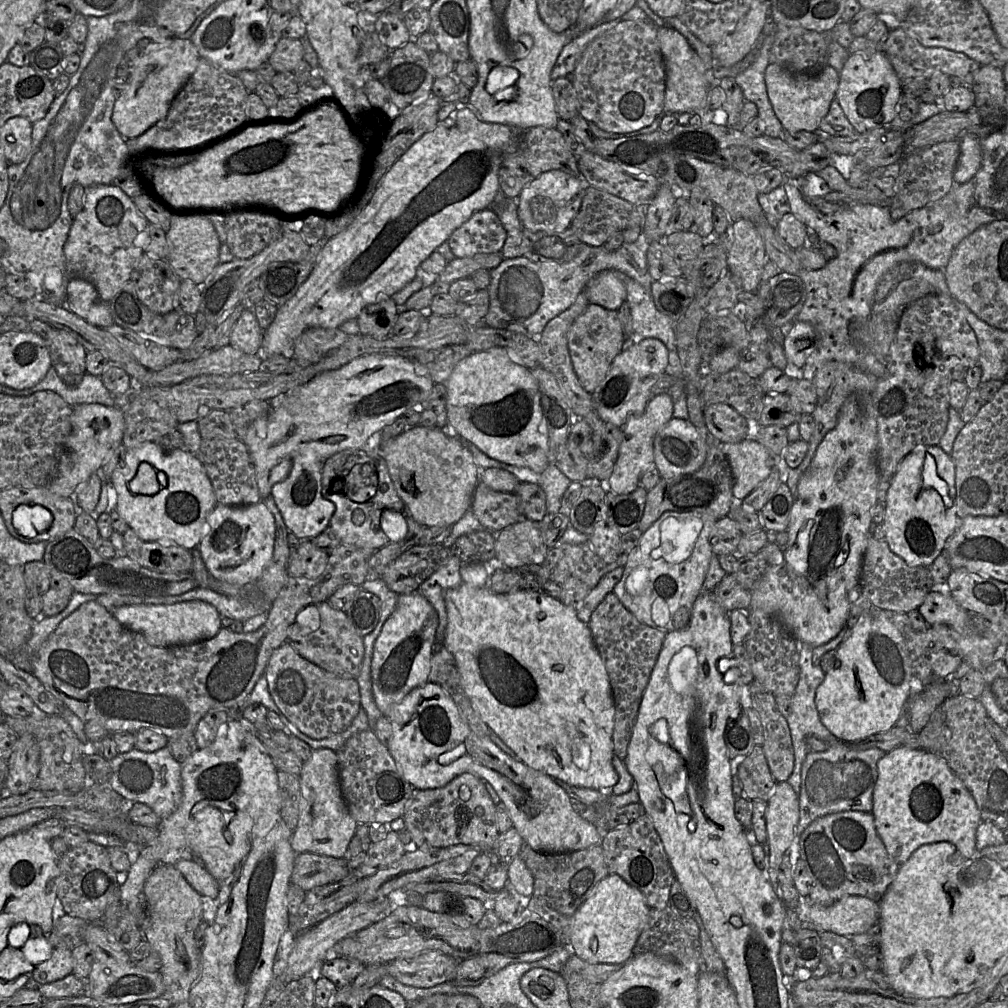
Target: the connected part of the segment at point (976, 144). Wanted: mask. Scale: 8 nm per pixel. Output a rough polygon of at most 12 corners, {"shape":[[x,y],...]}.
{"shape":[[965,134],[954,184],[969,181],[982,162],[981,138]]}

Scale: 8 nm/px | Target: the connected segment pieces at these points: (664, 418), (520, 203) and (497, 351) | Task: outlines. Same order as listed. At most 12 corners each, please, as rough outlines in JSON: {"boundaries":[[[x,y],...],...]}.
{"boundaries":[[[668,393],[619,427],[608,491],[628,494],[654,463],[654,438],[673,418]],[[550,170],[517,197],[530,231],[571,226],[589,184]],[[503,347],[445,382],[448,425],[496,460],[541,474],[539,384]]]}

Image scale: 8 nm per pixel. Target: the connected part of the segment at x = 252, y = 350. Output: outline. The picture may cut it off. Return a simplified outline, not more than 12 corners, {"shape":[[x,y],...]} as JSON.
{"shape":[[244,309],[229,345],[257,354],[263,334],[253,311]]}

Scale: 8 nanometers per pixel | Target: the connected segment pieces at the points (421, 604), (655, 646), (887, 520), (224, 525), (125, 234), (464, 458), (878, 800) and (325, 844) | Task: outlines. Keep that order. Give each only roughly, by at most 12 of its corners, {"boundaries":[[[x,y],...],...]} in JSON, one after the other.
{"boundaries":[[[418,591],[399,595],[375,641],[382,715],[428,681],[438,624]],[[614,592],[592,613],[623,761],[667,632],[640,622]],[[937,446],[898,465],[885,541],[929,567],[959,527],[955,466]],[[261,500],[218,504],[197,549],[208,572],[254,584],[275,520]],[[109,184],[86,189],[64,244],[69,278],[108,303],[148,244]],[[408,427],[380,444],[424,527],[470,510],[481,470],[459,437]],[[900,746],[872,814],[902,865],[922,845],[976,853],[980,811],[947,762]],[[312,749],[299,780],[297,854],[344,857],[357,822],[336,752]]]}

